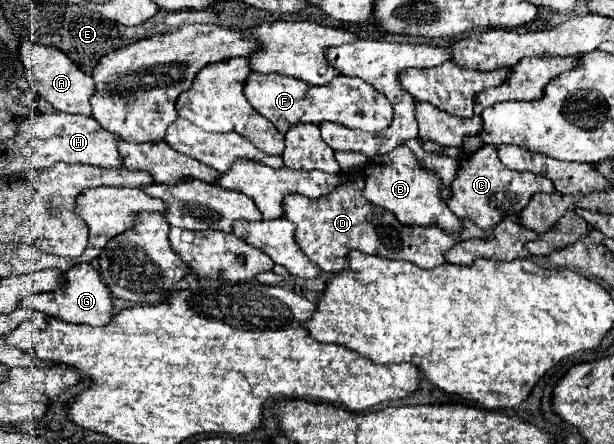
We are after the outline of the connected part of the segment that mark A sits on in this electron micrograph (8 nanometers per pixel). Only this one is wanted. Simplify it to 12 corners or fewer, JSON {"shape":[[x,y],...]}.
{"shape":[[22,42],[26,80],[68,114],[90,112],[94,80],[60,50]]}

